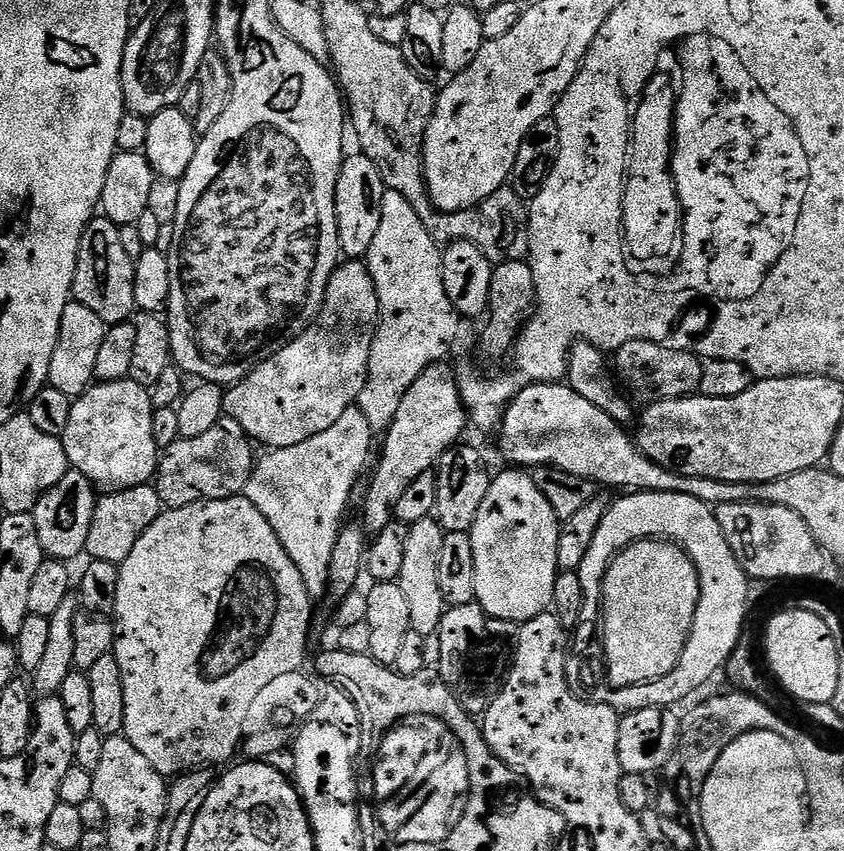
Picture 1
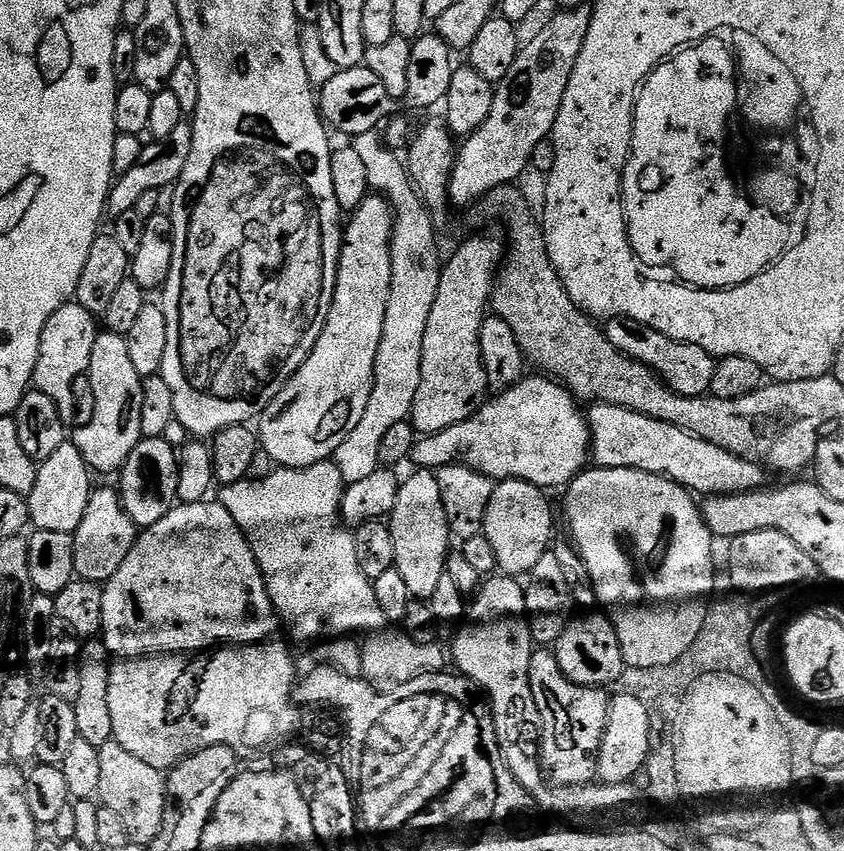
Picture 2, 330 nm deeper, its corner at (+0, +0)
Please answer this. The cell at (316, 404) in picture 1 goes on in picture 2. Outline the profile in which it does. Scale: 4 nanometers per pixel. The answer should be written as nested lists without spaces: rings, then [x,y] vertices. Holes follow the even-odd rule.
[[[370,194],[351,213],[342,232],[340,257],[336,267],[336,285],[330,314],[324,323],[322,334],[310,350],[306,362],[286,382],[284,389],[266,406],[258,418],[258,444],[269,455],[273,465],[281,468],[305,468],[321,464],[335,457],[338,446],[350,438],[354,426],[358,426],[366,402],[374,386],[374,362],[378,358],[378,346],[382,342],[382,326],[386,322],[386,306],[392,296],[392,205],[379,194]]]

